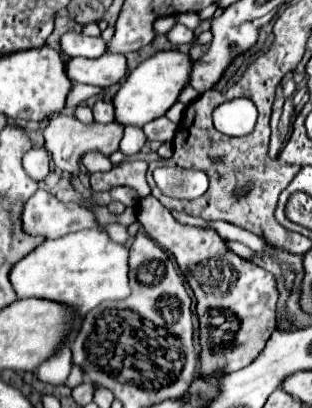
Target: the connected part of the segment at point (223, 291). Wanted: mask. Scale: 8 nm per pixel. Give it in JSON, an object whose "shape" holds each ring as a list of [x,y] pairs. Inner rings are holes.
{"shape":[[[149,195],[139,203],[139,219],[145,233],[169,251],[183,271],[193,295],[197,299],[199,317],[199,377],[215,373],[231,373],[247,367],[263,351],[267,339],[277,329],[277,299],[279,291],[275,279],[265,269],[241,259],[229,251],[215,231],[203,231],[179,225],[171,213]]]}

